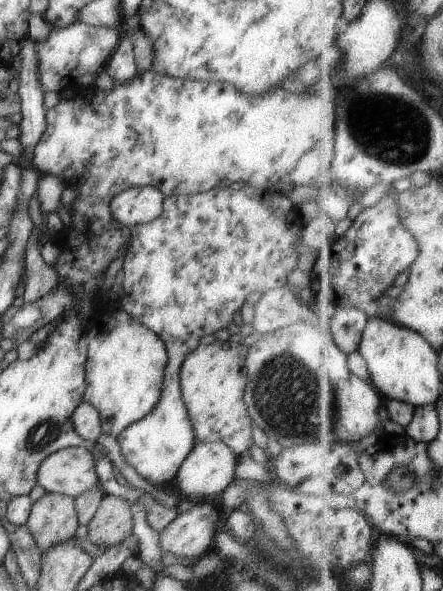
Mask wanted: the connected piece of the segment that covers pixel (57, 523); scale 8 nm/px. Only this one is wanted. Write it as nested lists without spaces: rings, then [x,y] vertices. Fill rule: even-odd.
[[[45,492],[37,500],[26,522],[42,552],[67,542],[79,528],[76,499],[65,494]]]

